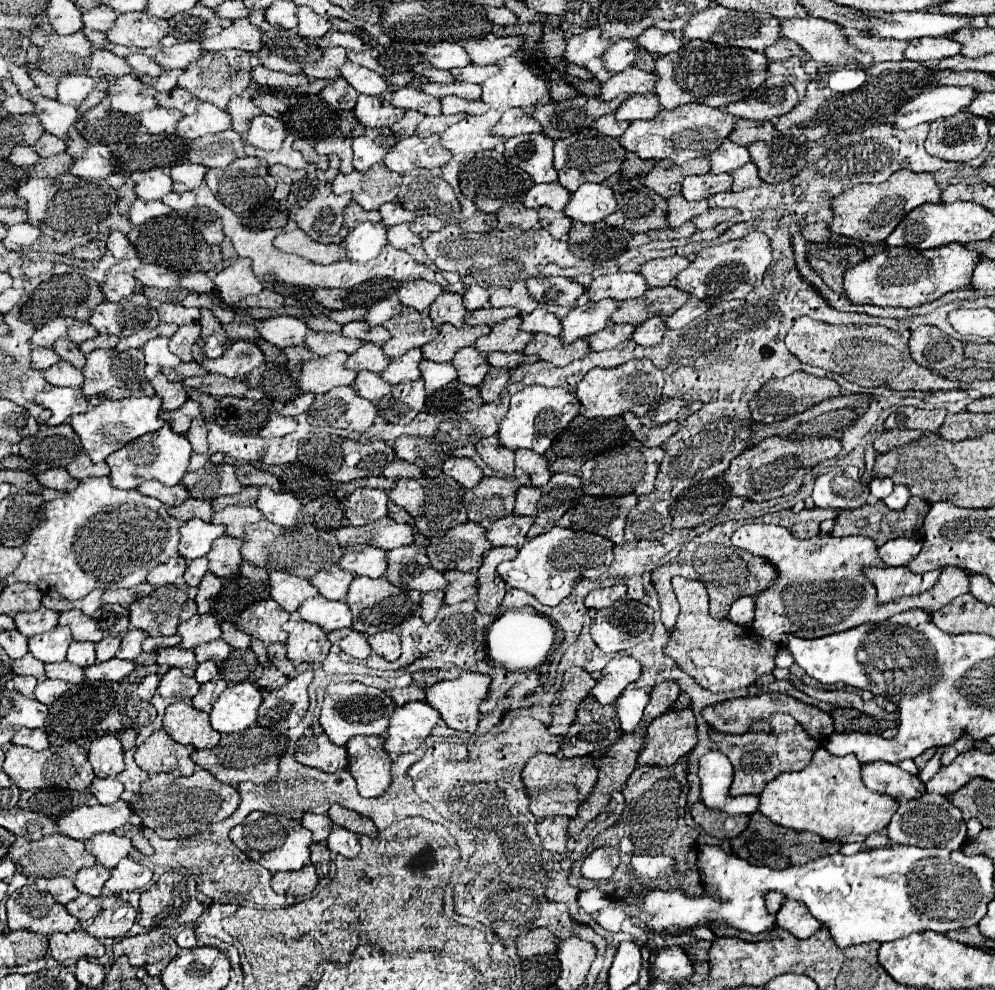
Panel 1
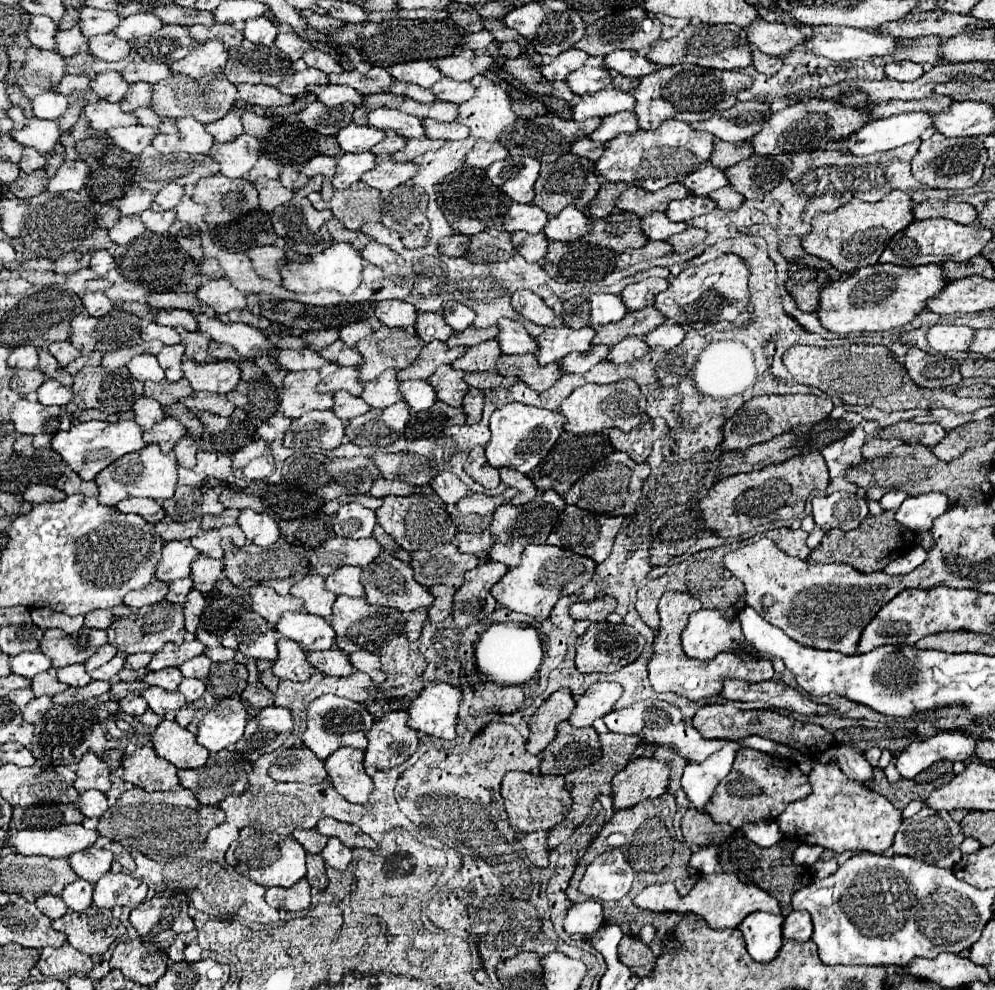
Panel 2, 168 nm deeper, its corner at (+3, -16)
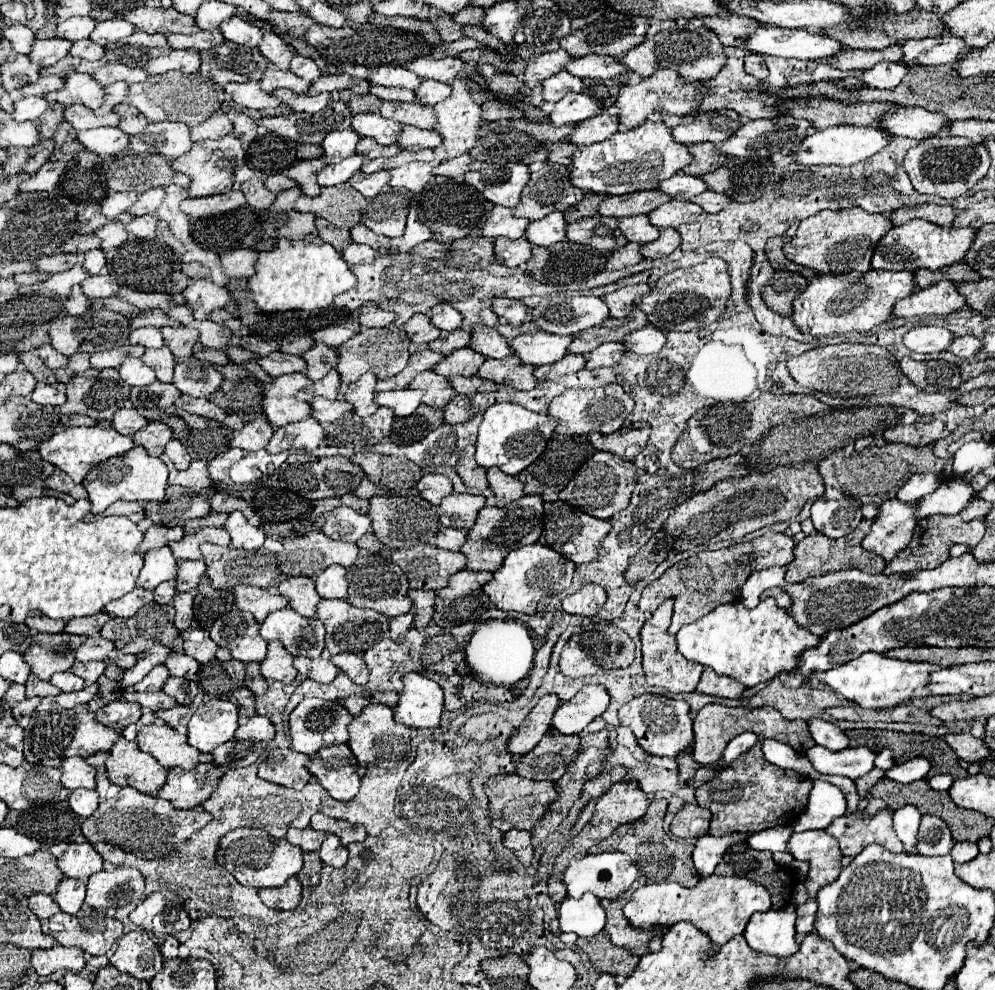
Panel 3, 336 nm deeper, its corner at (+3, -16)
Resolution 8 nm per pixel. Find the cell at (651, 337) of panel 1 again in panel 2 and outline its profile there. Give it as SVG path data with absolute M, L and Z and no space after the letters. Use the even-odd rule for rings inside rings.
M628 336L626 340L622 340L620 344L612 346L608 360L614 364L622 364L622 362L634 362L644 358L650 352L650 346L636 336Z

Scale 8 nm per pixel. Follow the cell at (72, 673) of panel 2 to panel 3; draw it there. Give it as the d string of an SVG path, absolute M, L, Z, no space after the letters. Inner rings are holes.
M60 672L60 674L54 674L50 678L50 684L60 688L62 692L74 692L74 690L82 690L86 682L82 678L78 678L76 674L72 674L72 672Z

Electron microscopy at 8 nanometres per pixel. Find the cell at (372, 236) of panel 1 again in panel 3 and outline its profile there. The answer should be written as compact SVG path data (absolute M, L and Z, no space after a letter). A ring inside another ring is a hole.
M276 240L276 246L268 252L260 252L256 260L256 272L248 278L248 290L252 300L262 312L320 312L328 310L334 298L356 284L356 276L348 264L338 256L334 246L326 242L290 242Z

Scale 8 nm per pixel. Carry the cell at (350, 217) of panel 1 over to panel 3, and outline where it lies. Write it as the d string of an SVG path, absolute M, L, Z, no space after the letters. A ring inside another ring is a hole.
M316 218L316 228L318 228L318 236L320 236L324 242L332 244L338 252L344 250L344 248L352 242L346 228L336 228L336 226L332 226L330 222L326 222L326 220L322 220L322 218Z

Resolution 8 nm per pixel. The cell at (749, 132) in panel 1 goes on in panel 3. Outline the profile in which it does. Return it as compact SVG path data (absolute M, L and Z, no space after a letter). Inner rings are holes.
M704 142L704 144L690 144L690 154L692 154L692 162L682 168L682 172L698 176L698 174L706 174L712 172L716 168L720 168L728 158L724 154L718 154L714 144Z

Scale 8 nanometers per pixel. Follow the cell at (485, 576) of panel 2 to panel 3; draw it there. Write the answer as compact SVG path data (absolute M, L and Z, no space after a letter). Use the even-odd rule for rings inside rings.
M462 570L452 574L448 586L436 592L432 622L440 628L450 628L470 620L480 620L490 606L488 596L482 592L482 586L490 580L490 572Z

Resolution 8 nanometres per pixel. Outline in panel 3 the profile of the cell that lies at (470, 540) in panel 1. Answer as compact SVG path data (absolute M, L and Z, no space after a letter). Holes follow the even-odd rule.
M430 544L392 550L392 560L408 576L410 588L416 590L440 590L454 572L466 566L466 556L462 552L450 552Z

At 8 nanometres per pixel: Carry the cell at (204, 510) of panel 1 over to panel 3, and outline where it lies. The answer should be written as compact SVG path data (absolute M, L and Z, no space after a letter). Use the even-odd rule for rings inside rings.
M152 524L152 526L144 532L144 540L142 540L142 544L136 548L136 552L142 554L142 552L146 552L146 550L164 546L164 544L174 542L174 540L180 540L182 536L184 536L184 532L182 532L180 526L176 526L176 528L162 528L162 526Z

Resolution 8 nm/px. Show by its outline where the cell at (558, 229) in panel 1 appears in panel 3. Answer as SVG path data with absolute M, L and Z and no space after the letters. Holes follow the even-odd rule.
M496 238L494 240L494 260L498 264L506 264L510 268L522 266L528 262L530 254L532 254L532 246L530 242L526 242L526 238L518 238L518 240Z

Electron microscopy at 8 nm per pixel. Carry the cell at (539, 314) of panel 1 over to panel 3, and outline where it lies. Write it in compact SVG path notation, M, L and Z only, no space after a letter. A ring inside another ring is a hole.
M474 326L470 330L472 338L470 338L470 344L468 348L472 348L474 352L486 356L486 358L508 358L510 354L510 346L508 346L508 340L498 334L494 328L488 328L488 326Z

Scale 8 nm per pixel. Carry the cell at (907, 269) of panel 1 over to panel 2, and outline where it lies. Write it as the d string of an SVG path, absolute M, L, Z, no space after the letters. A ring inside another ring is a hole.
M874 264L852 272L844 282L832 282L820 292L818 316L822 326L830 332L850 334L862 330L890 330L912 322L916 314L926 310L926 300L938 296L946 288L946 274L940 264L928 266L896 266L896 264Z

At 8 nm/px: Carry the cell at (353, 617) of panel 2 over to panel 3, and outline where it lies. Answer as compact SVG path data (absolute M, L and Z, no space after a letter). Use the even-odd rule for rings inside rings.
M320 600L316 608L318 618L322 620L326 628L326 650L330 654L340 654L340 652L364 652L368 646L374 644L374 640L388 636L388 624L390 618L376 612L376 610L362 610L350 606L346 600Z

